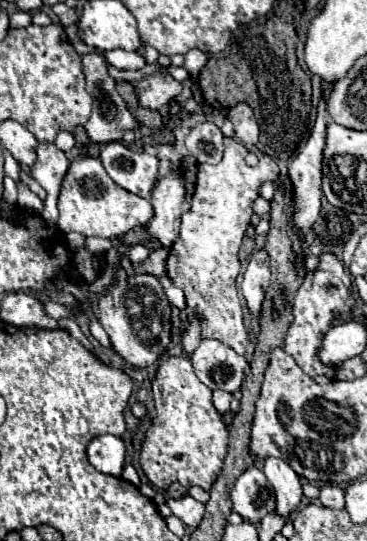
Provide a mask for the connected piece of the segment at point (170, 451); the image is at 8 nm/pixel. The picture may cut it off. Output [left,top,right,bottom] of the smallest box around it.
[140,356,229,490]

